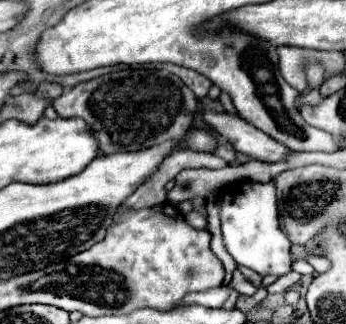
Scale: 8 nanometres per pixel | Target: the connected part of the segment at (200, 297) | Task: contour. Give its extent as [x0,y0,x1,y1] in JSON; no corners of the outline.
[179,285,229,307]

